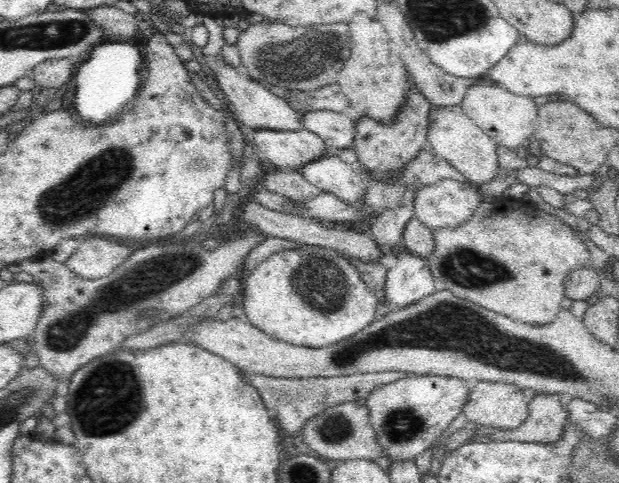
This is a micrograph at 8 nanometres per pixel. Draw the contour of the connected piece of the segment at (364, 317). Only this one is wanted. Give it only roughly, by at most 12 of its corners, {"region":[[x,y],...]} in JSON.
{"region":[[302,244],[247,276],[249,324],[310,348],[379,304],[349,259]]}

